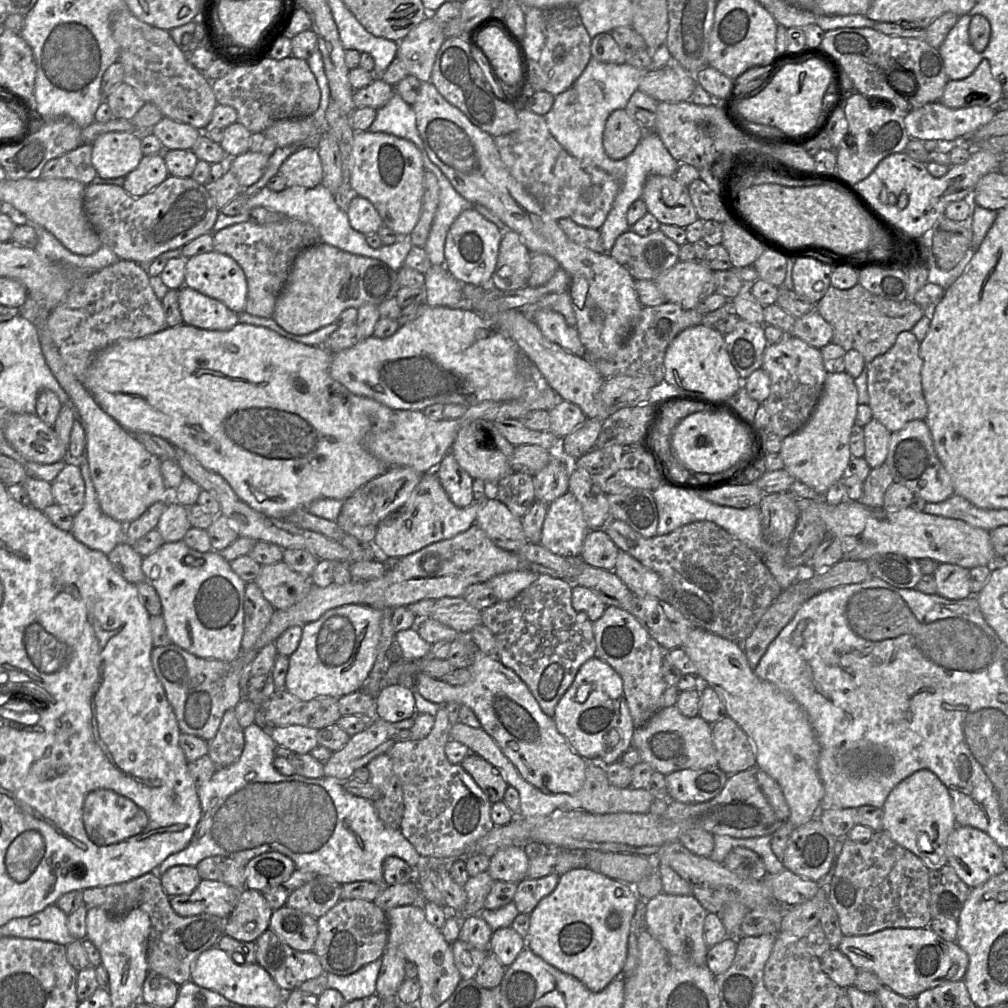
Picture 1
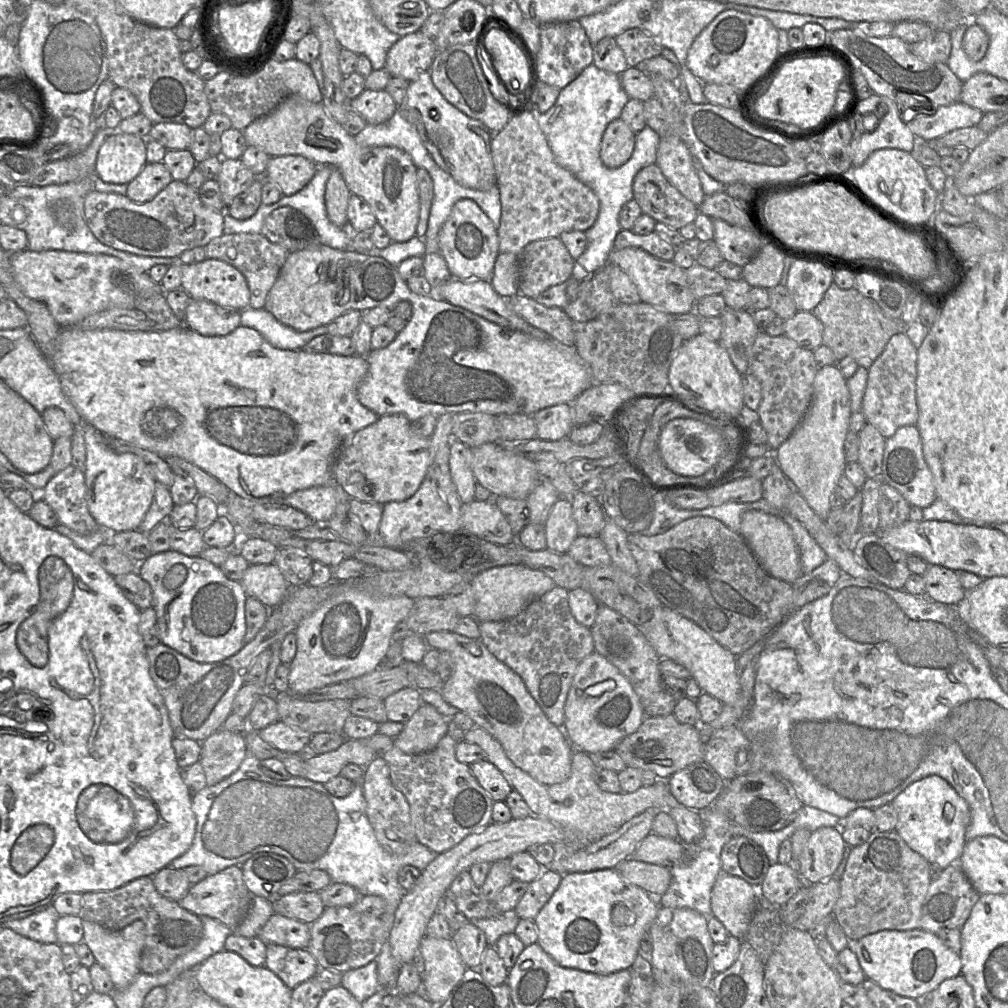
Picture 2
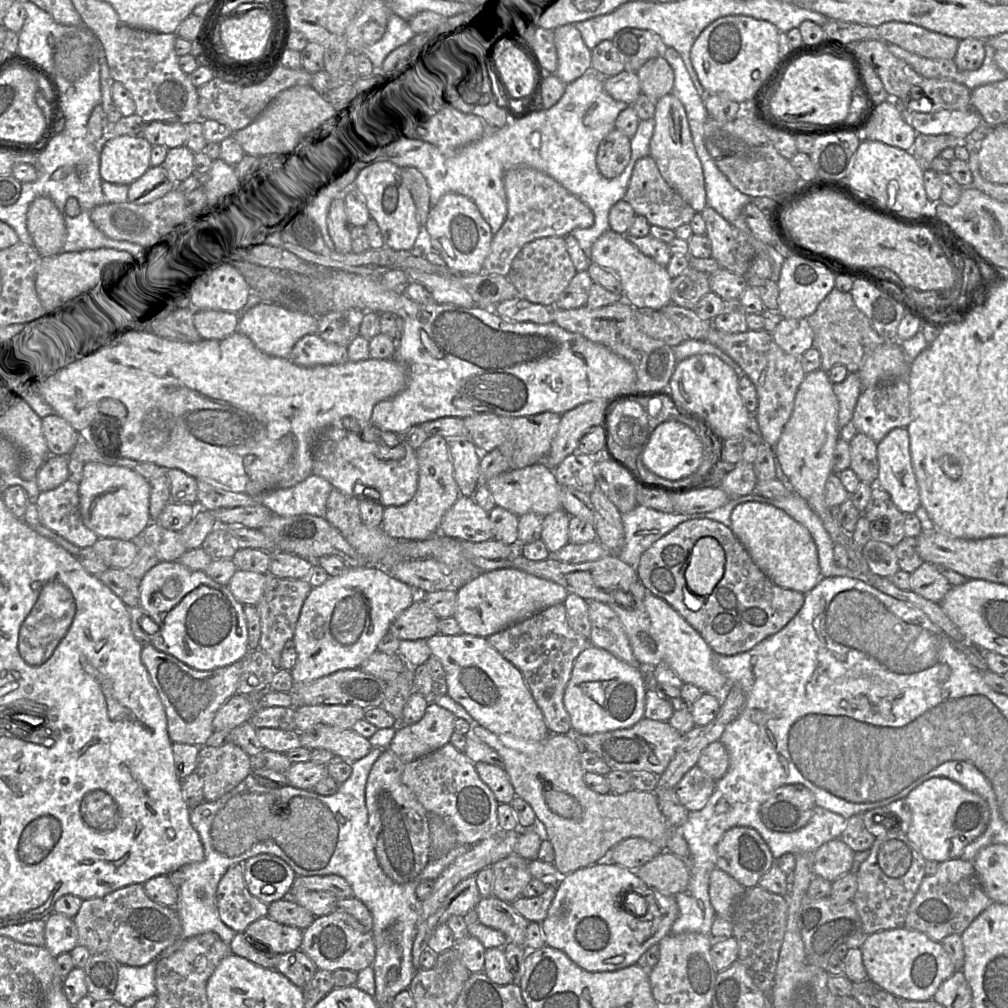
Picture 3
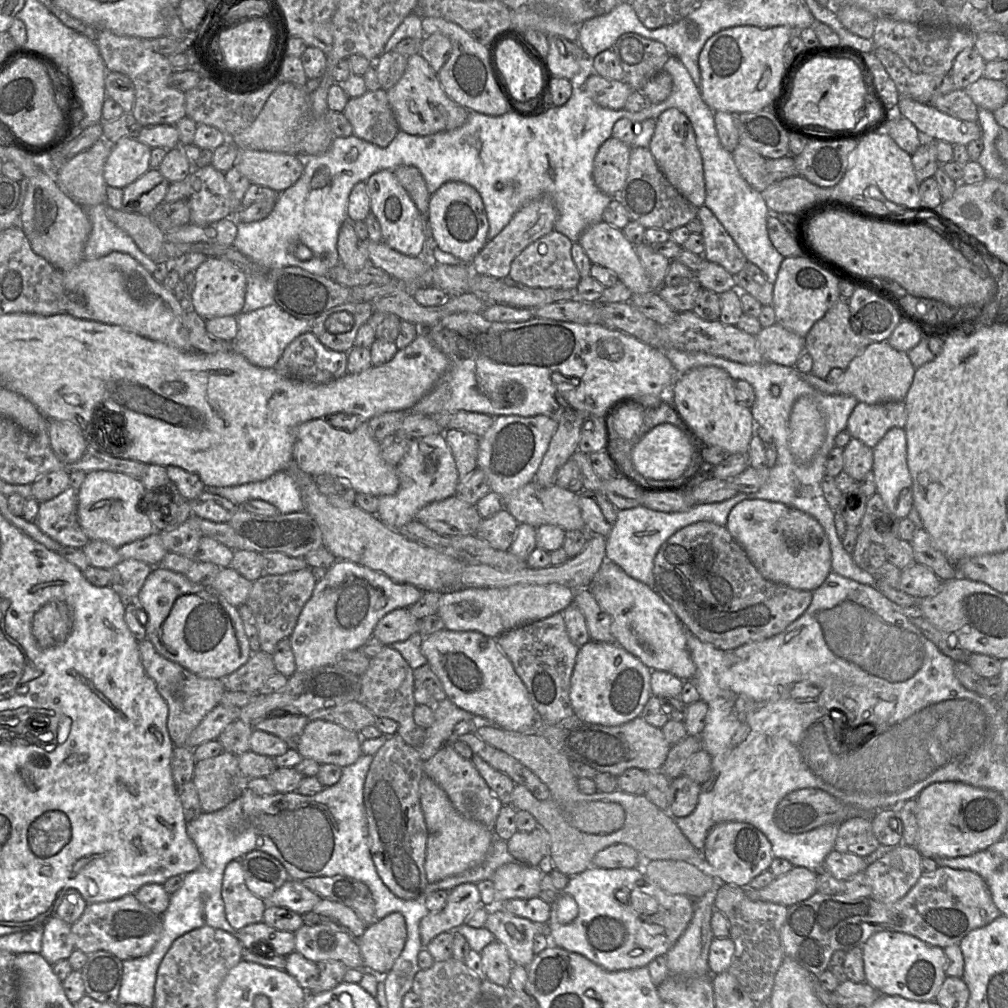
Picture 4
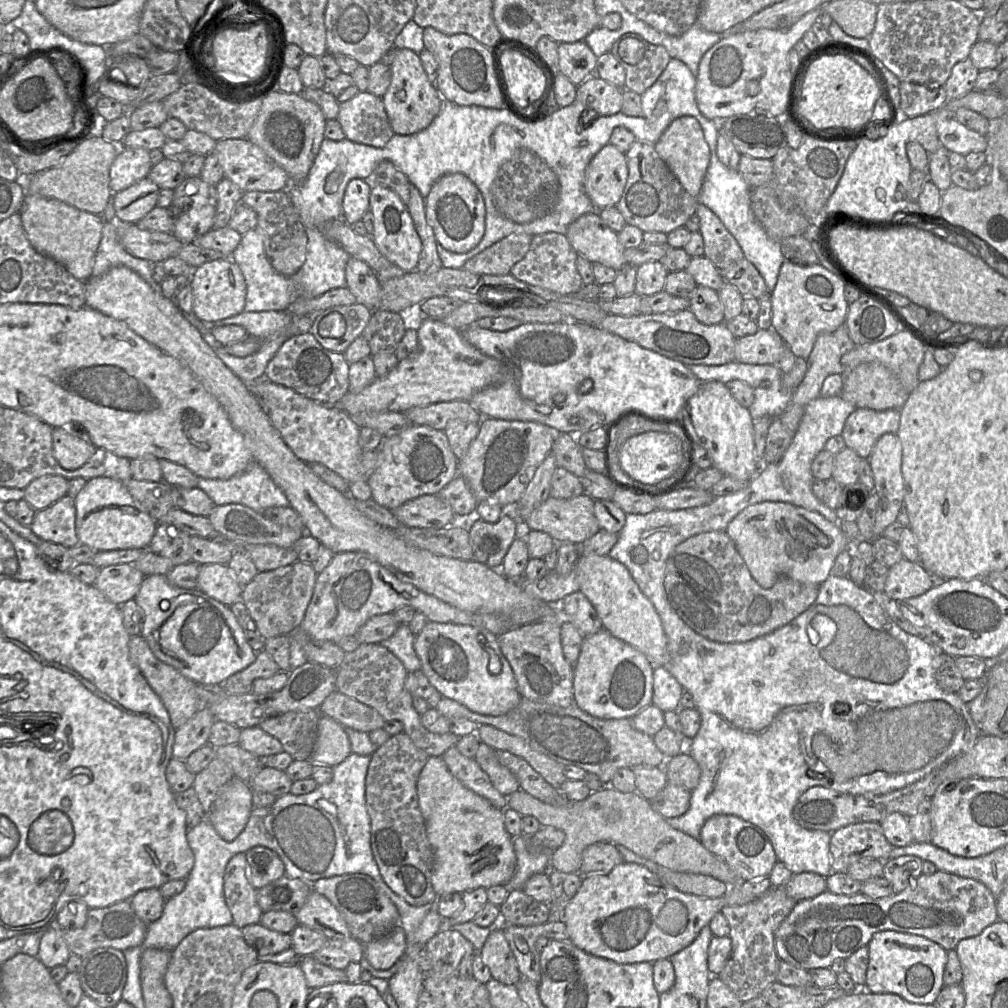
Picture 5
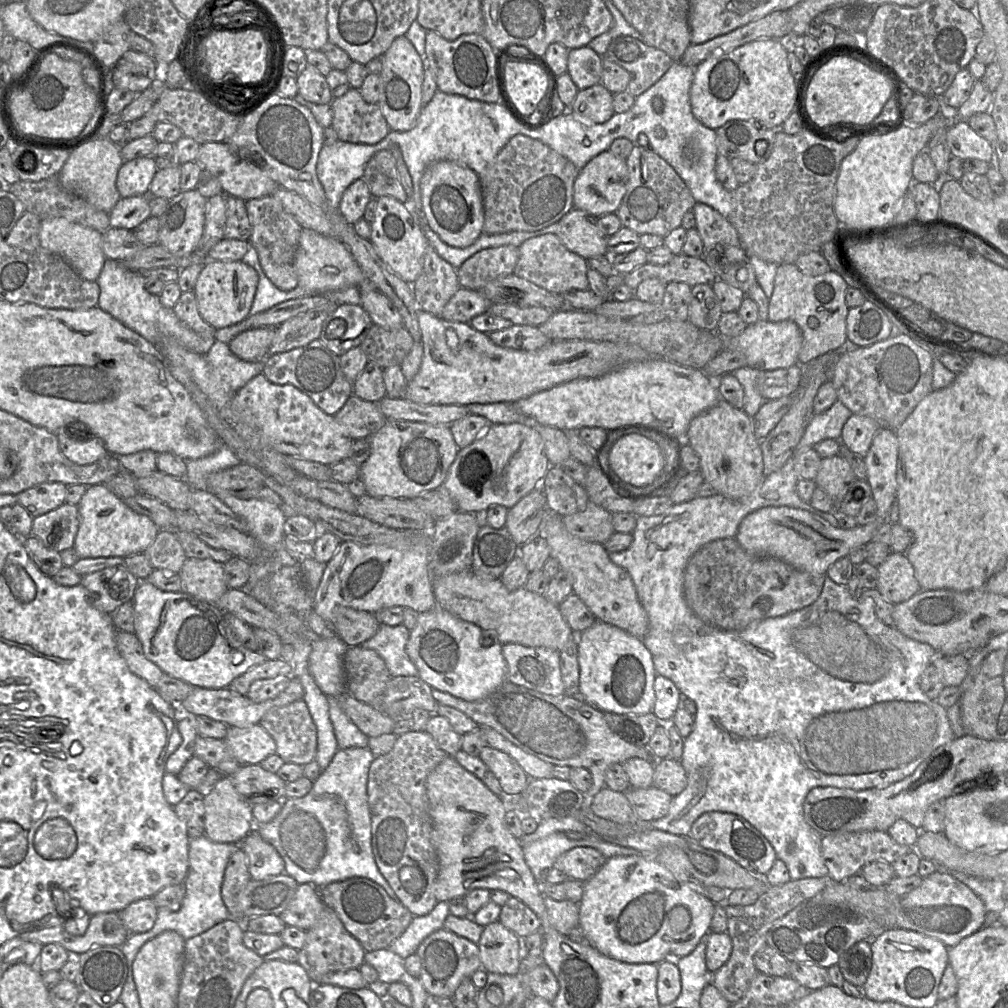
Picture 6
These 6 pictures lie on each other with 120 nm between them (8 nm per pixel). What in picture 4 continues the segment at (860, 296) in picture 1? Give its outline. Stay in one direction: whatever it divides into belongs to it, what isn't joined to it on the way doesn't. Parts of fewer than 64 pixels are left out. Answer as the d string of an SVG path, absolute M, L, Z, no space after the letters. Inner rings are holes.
M840 298L828 309L821 319L814 323L805 337L805 349L813 359L811 374L824 380L833 368L839 368L845 371L850 362L856 356L860 355L871 343L872 341L870 339L860 335L854 330L851 324L851 314L848 300Z

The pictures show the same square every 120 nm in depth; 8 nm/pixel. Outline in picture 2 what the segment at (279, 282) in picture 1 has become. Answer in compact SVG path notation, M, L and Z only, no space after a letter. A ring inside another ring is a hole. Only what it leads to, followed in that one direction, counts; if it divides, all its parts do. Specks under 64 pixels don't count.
M236 233L222 234L213 238L205 246L205 254L207 259L222 260L238 269L244 275L250 291L248 307L262 309L265 307L267 295L290 252L284 247L270 242L261 233Z

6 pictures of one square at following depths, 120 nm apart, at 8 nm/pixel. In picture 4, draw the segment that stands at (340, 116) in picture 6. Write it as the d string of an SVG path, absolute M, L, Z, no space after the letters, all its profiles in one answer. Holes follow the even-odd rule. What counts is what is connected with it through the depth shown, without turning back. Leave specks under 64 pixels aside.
M383 89L367 90L362 96L349 98L342 113L353 128L353 135L381 148L387 147L399 131Z

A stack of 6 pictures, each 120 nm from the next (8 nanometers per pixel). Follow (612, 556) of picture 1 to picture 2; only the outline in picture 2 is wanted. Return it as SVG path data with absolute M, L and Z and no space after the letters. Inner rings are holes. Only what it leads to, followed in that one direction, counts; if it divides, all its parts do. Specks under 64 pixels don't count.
M599 535L578 536L570 546L567 554L584 567L595 567L612 563L611 557Z

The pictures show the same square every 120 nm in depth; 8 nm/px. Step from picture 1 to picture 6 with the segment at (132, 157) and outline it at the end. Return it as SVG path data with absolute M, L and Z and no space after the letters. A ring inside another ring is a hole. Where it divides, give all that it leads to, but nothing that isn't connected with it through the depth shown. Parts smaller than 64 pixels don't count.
M140 157L124 162L118 170L116 188L121 198L147 195L157 171L154 157Z

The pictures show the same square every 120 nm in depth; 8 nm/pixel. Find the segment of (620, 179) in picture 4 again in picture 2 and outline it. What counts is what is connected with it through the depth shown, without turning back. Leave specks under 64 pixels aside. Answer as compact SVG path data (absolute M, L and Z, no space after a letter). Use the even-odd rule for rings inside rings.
M621 118L610 122L602 136L602 163L611 169L626 164L634 151L636 134Z

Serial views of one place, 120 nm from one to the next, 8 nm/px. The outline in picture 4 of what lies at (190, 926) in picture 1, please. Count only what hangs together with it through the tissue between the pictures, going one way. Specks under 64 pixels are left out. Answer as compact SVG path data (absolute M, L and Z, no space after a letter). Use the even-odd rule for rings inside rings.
M135 894L87 904L81 917L70 926L72 942L75 949L86 955L107 951L122 961L140 958L150 953L159 941L163 929L162 915L143 906Z

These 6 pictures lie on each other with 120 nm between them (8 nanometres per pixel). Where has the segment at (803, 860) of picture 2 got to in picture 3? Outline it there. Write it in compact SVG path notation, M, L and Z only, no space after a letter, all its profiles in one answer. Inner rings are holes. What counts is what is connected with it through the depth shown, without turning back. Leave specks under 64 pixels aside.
M841 838L830 840L812 854L813 874L833 882L850 871L853 857L854 851Z

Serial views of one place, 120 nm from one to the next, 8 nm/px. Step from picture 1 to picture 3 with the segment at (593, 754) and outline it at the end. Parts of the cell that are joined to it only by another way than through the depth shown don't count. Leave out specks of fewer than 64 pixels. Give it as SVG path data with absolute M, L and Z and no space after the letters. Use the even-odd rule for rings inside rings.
M589 644L576 658L564 692L574 735L590 735L629 728L644 717L645 673L610 652Z

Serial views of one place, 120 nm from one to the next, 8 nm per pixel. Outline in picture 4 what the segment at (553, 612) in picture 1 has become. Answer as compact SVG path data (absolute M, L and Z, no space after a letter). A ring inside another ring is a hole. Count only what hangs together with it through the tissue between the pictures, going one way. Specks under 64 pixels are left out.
M562 612L509 630L498 636L496 643L525 684L542 724L557 724L574 714L569 692L579 648L569 638Z

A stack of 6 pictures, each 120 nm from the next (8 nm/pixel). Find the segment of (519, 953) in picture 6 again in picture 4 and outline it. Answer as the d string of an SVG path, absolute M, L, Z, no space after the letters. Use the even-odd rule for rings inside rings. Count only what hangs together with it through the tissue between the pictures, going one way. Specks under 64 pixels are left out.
M494 940L480 952L486 979L503 987L510 986L513 962L504 944Z

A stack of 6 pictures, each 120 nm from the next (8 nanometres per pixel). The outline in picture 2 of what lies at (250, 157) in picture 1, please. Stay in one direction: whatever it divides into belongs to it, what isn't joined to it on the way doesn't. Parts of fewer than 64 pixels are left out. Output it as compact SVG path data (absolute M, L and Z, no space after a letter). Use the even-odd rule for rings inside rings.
M222 158L221 170L216 180L226 209L233 199L245 191L256 178L257 176L246 167L240 158Z

